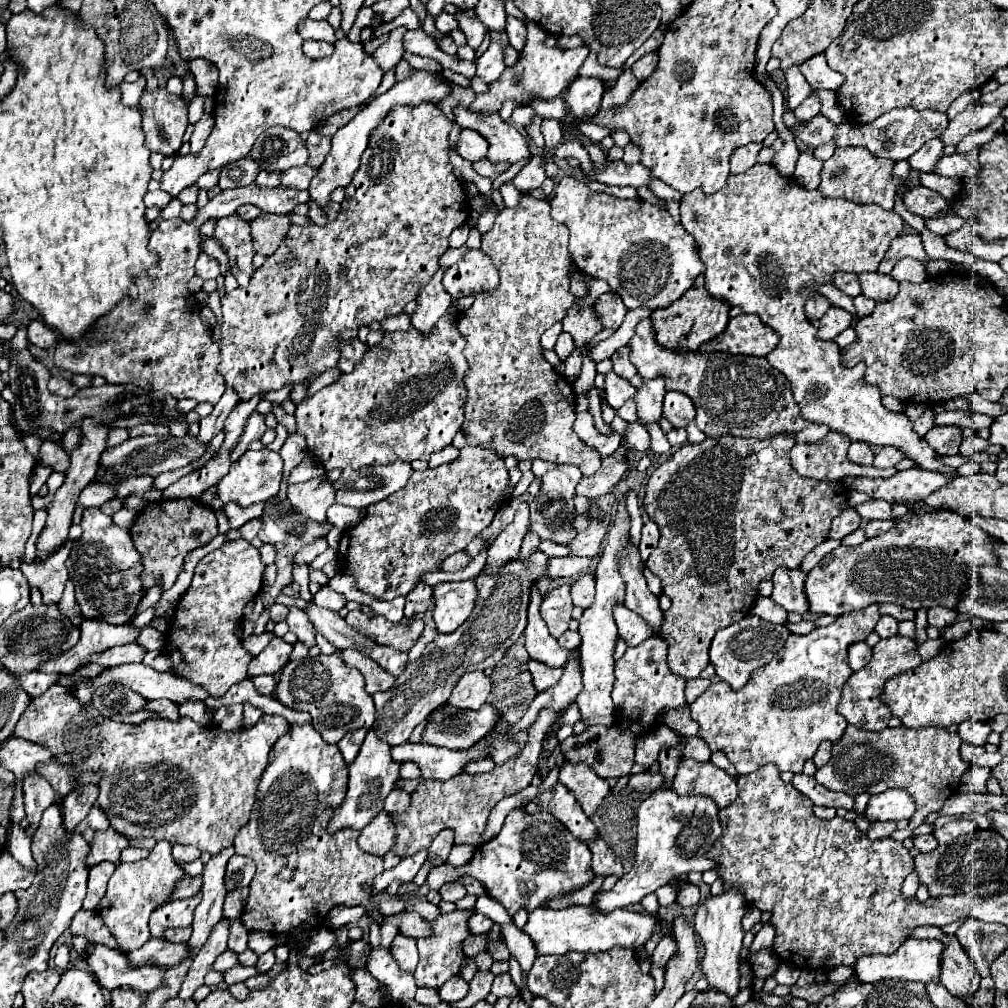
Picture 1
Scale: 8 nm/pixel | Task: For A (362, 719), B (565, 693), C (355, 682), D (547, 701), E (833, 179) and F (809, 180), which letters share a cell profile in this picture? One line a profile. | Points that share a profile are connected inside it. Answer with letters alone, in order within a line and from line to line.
A C
B D
E
F

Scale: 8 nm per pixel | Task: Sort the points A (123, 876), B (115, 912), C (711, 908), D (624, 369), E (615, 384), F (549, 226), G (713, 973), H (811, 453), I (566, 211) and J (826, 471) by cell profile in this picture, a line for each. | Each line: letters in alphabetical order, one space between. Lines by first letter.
A B
C G
D
E
F
H J
I

